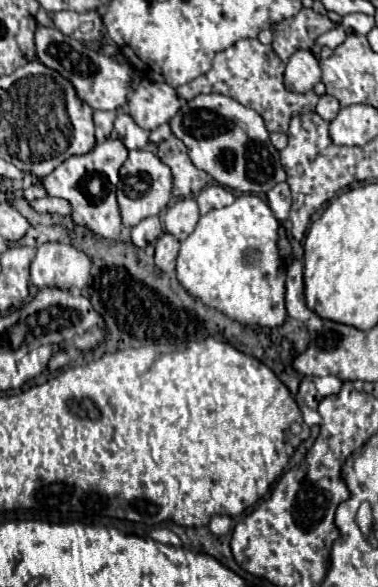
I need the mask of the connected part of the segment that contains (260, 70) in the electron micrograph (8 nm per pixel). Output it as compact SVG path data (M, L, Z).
M241 39L233 47L215 55L213 69L209 73L189 81L187 85L180 86L177 93L185 101L207 91L233 97L241 105L255 109L263 117L269 133L273 131L285 133L289 127L289 119L299 113L315 111L319 97L315 95L315 91L307 91L303 95L287 91L283 85L283 69L285 69L285 63L277 57L271 45L263 45L257 39Z

